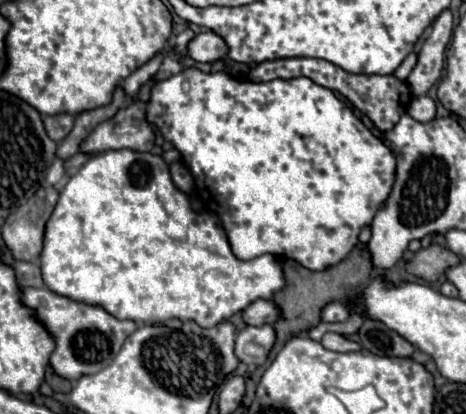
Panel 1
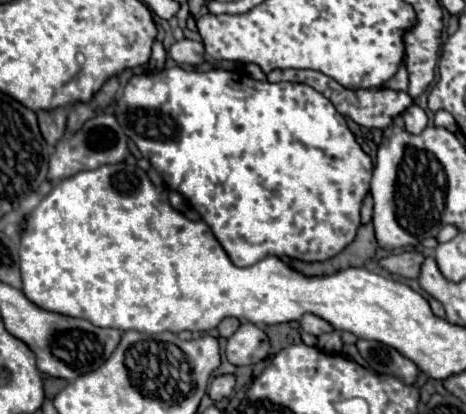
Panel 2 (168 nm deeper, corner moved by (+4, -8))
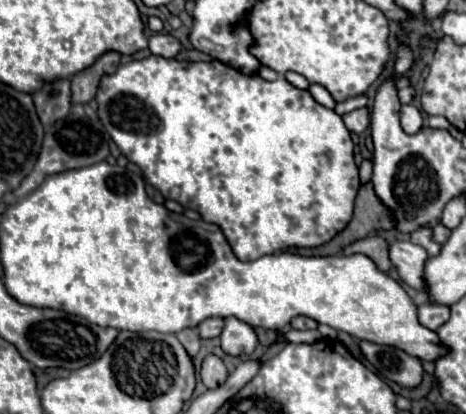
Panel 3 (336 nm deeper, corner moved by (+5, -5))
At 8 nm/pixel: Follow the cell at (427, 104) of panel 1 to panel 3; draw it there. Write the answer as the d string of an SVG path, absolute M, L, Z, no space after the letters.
M403 105L401 107L401 125L405 133L417 133L423 125L423 117L421 111L415 105Z

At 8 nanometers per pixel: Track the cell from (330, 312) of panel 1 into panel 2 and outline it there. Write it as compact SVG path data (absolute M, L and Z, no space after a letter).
M304 314L300 318L300 330L312 334L312 336L320 336L324 332L332 332L332 326L326 322L326 320L320 320L318 316L312 316L312 314Z

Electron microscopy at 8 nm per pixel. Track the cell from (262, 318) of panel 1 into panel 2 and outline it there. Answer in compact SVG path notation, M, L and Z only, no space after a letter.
M224 318L218 324L218 334L224 336L224 338L228 338L228 336L232 336L232 332L236 332L236 328L238 328L238 320L236 318Z

